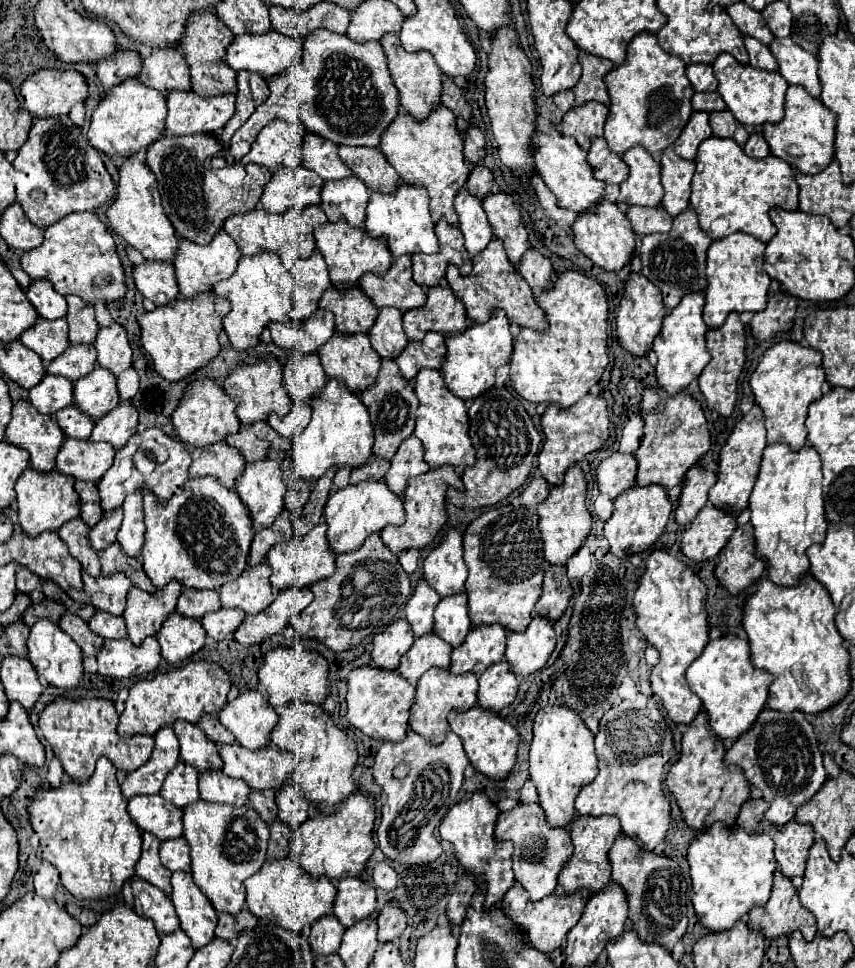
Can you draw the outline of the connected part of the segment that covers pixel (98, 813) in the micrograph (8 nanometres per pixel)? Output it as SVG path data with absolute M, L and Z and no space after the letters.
M98 758L96 772L92 778L84 784L66 780L58 790L54 788L38 788L36 798L32 800L28 812L32 820L34 832L40 836L42 846L42 858L58 868L62 886L80 900L102 900L108 896L116 896L124 882L136 876L136 862L140 856L140 832L134 828L134 822L130 820L126 812L128 800L120 792L120 784L116 780L116 768L108 758Z

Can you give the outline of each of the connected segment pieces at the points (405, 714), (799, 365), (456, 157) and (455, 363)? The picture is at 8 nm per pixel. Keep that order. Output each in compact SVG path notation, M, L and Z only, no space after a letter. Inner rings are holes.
M362 666L350 672L346 684L348 684L346 716L354 728L382 742L402 742L406 738L410 708L414 704L414 692L416 692L408 680L402 680L402 676L398 676L396 670Z
M780 342L764 352L756 372L750 378L750 388L754 392L756 404L764 412L764 422L768 430L768 444L788 444L798 452L806 444L806 412L814 400L824 396L822 384L826 382L822 370L822 356L818 350L800 346L796 342Z
M436 108L424 122L414 120L410 114L398 114L398 120L394 120L394 124L390 124L390 128L382 134L380 150L396 168L404 184L426 188L434 224L444 218L450 226L458 226L454 198L464 188L470 168L464 164L464 140L456 128L456 118L448 108Z
M494 310L486 324L472 324L462 336L448 336L446 338L446 360L442 366L442 376L446 388L454 392L460 400L474 400L480 394L494 388L496 370L510 362L514 350L514 336L510 332L510 322L506 312Z

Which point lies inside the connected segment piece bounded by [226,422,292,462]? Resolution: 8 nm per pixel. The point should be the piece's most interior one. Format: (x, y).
(253, 443)

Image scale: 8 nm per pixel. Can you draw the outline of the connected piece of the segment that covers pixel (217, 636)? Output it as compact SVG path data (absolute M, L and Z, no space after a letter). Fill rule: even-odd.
M220 608L218 612L212 612L210 616L202 618L202 626L206 630L206 636L214 640L224 640L228 634L234 634L236 628L244 622L246 614L234 610L224 610Z

